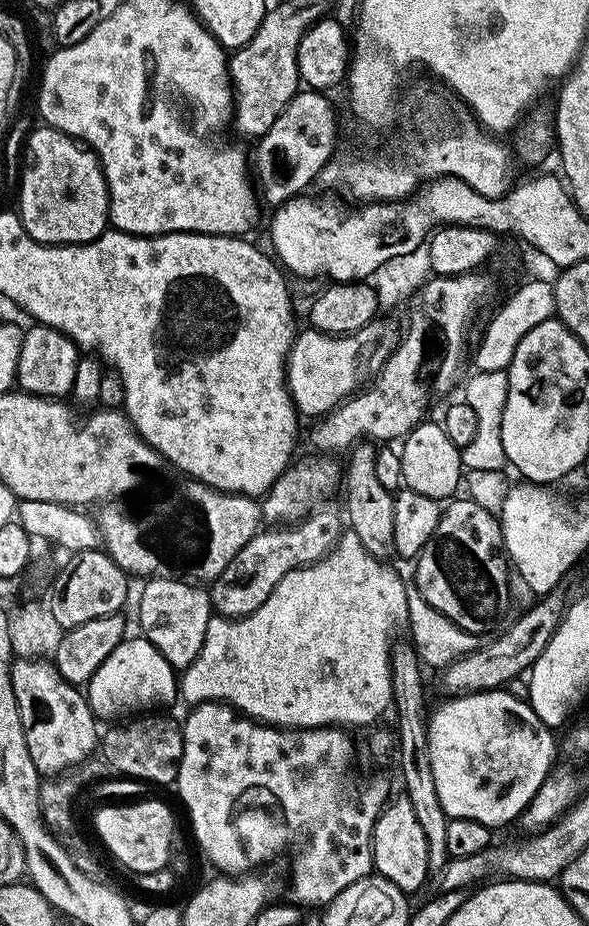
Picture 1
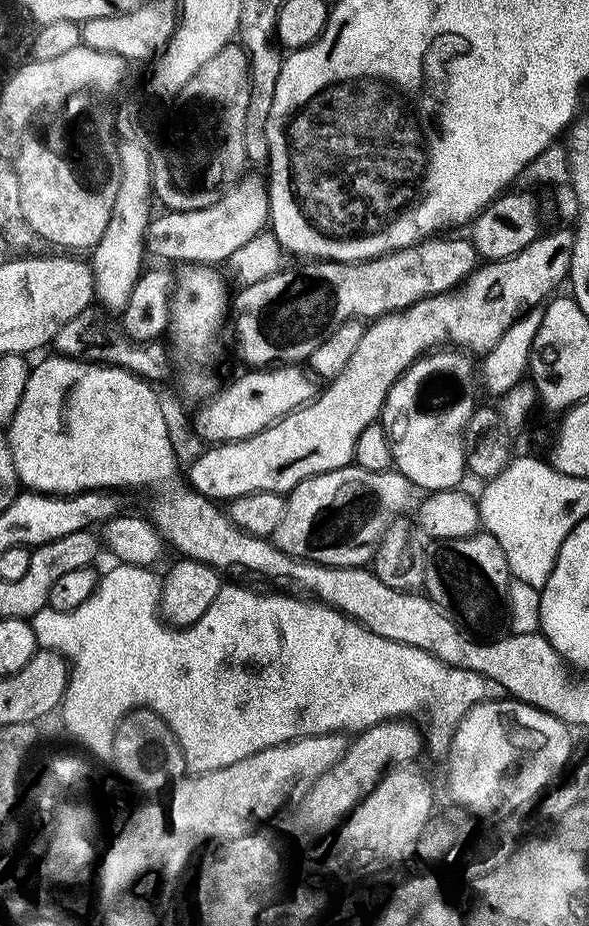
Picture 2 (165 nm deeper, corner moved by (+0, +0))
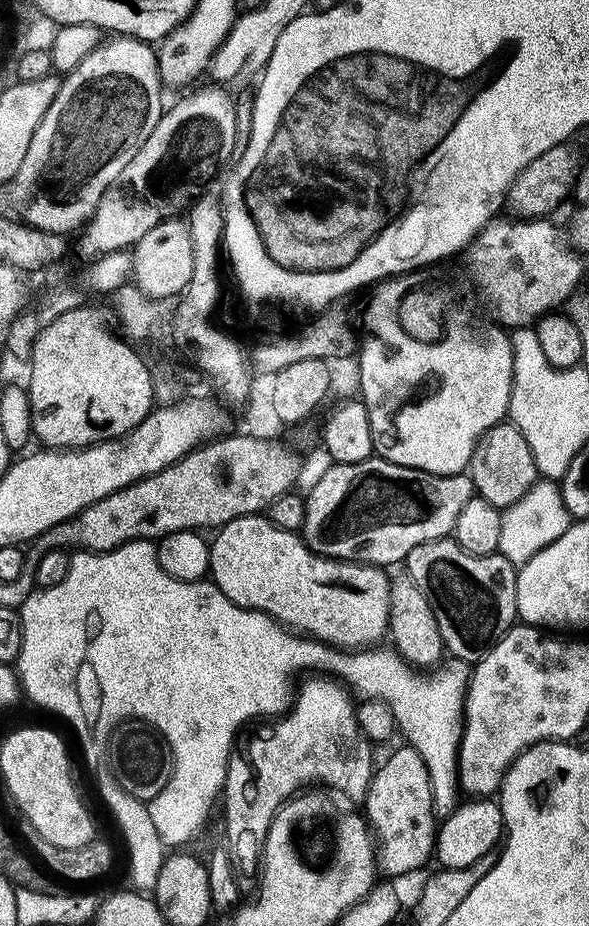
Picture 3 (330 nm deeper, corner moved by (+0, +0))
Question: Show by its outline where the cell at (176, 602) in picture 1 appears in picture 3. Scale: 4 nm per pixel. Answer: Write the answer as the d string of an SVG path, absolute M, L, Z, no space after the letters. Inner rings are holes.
M264 514L234 518L221 524L213 536L216 537L211 537L208 546L211 583L221 586L240 584L238 603L242 607L265 612L279 620L285 628L341 650L363 650L379 645L383 641L380 639L385 639L392 581L389 573L384 573L387 571L383 567L361 564L359 560L335 560L329 556L319 556L297 533L274 526L274 522Z

